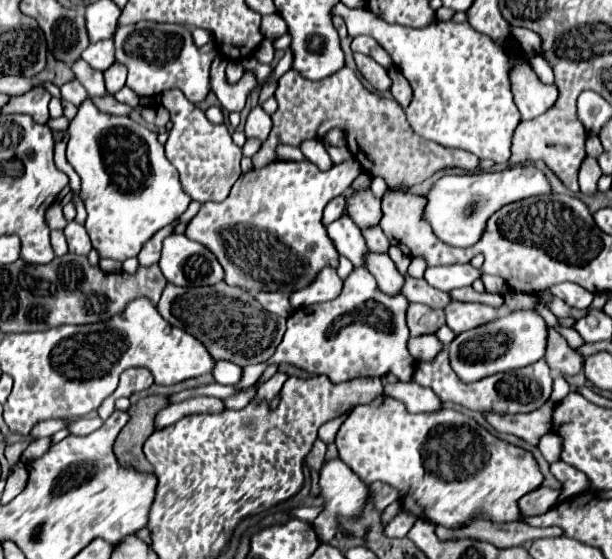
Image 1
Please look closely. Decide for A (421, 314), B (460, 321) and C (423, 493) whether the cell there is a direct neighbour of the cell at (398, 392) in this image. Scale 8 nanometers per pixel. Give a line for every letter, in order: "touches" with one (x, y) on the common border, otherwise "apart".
A: apart
B: apart
C: touches (407, 408)

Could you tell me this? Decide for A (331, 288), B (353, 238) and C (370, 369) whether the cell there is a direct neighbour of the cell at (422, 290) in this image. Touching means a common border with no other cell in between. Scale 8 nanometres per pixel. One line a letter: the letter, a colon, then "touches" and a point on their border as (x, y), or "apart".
A: apart
B: apart
C: touches (405, 296)

